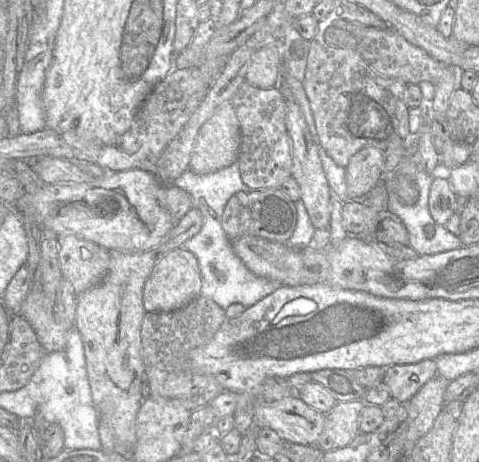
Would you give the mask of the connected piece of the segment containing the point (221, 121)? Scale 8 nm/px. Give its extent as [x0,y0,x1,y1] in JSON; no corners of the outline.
[188,101,240,174]

